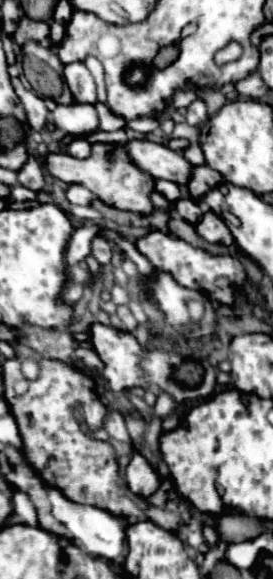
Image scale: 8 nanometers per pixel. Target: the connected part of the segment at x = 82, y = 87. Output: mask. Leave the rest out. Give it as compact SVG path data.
M71 62L65 64L65 82L71 88L75 102L79 104L95 104L97 94L95 94L95 82L91 72L83 62Z

